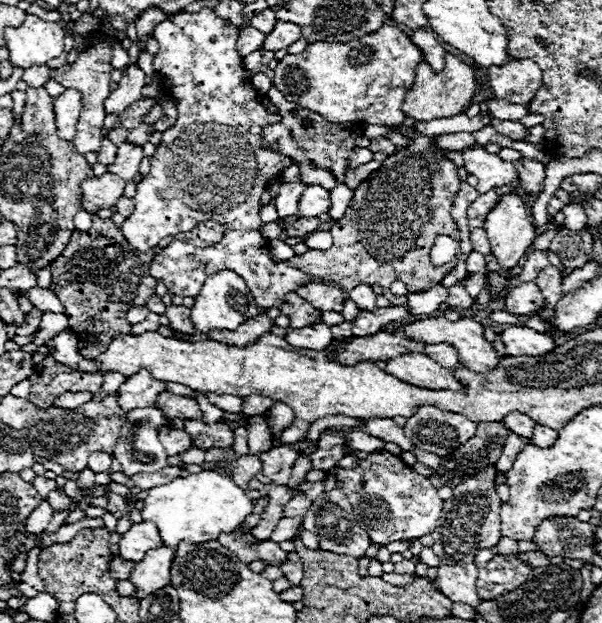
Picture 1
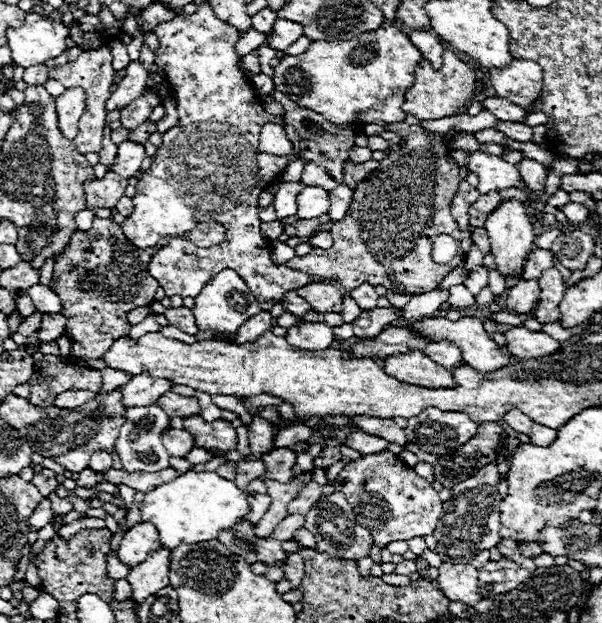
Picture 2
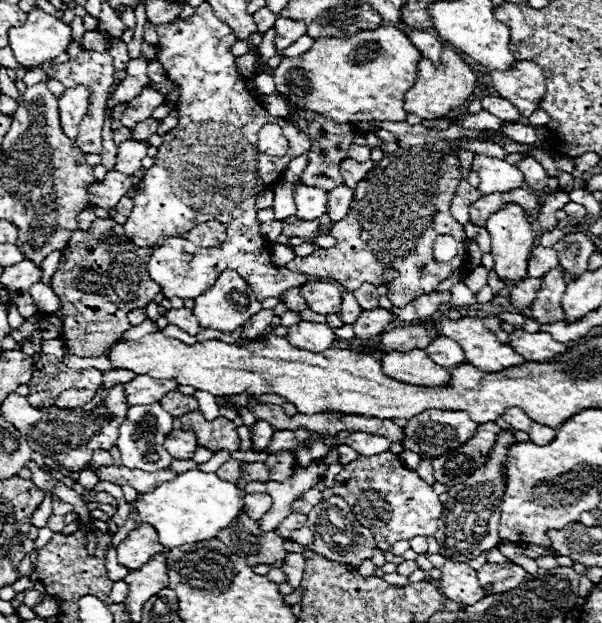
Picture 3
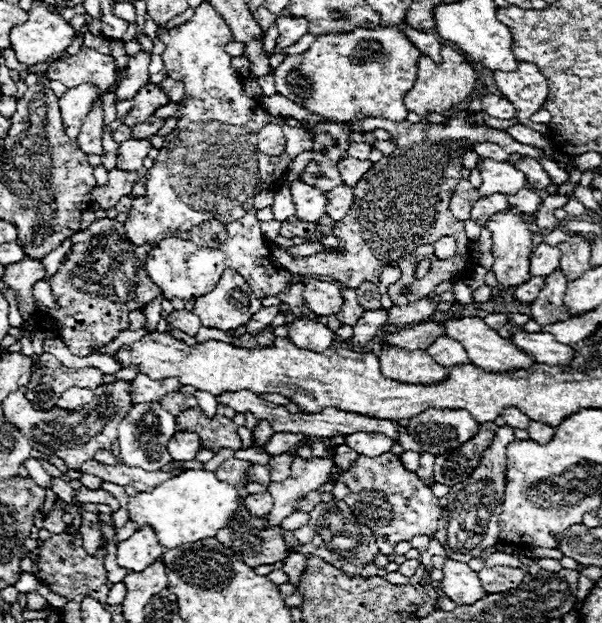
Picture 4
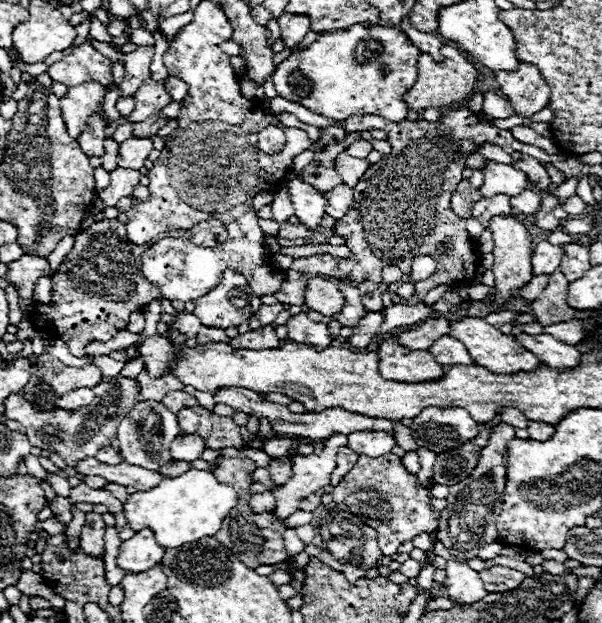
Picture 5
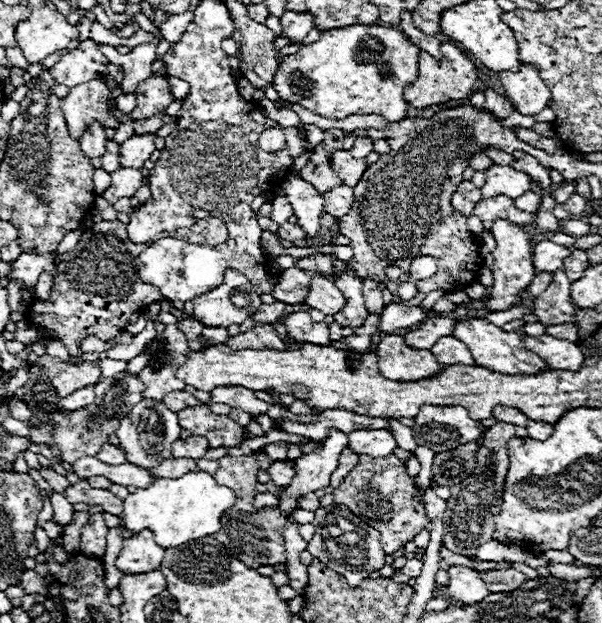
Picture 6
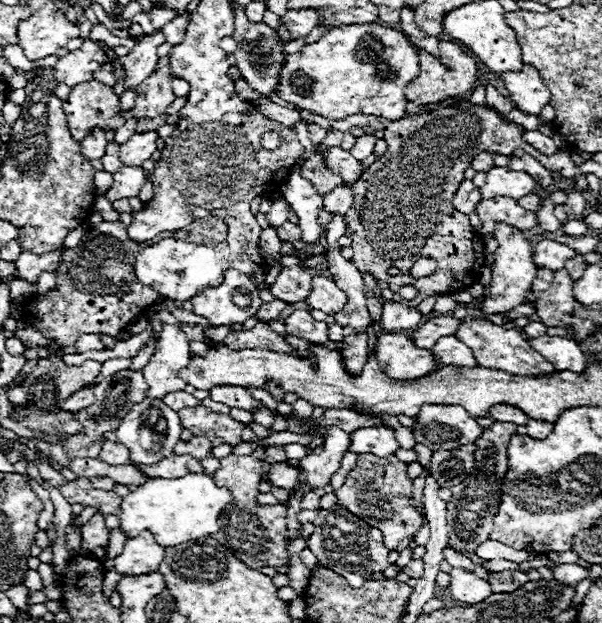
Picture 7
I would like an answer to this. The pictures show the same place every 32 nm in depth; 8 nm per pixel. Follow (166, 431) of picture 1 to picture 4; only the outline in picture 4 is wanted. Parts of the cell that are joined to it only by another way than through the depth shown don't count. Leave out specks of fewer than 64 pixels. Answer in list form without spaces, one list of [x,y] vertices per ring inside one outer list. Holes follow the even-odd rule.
[[[178,432],[168,444],[168,452],[174,460],[194,460],[200,450],[202,440],[192,432]]]

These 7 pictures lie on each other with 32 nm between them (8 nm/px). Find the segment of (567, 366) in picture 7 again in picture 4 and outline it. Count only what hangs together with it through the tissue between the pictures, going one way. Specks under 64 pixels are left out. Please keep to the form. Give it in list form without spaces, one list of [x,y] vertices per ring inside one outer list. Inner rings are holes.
[[[516,332],[512,334],[512,342],[516,342],[518,348],[536,356],[538,362],[548,366],[566,366],[574,358],[574,348],[554,340],[554,336],[548,332],[540,332],[540,334]]]

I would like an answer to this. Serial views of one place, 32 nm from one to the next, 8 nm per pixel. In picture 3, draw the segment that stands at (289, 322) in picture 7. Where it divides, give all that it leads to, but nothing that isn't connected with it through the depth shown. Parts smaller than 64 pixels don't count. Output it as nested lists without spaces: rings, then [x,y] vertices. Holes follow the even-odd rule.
[[[300,320],[298,324],[288,328],[286,340],[292,346],[296,346],[296,348],[304,348],[304,350],[312,350],[312,352],[322,352],[322,350],[332,346],[332,342],[336,340],[336,334],[326,324],[316,324],[316,322]]]

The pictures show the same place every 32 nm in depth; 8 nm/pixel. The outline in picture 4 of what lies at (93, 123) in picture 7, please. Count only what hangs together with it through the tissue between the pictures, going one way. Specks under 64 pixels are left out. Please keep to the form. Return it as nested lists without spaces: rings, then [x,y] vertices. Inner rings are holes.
[[[80,84],[74,88],[68,88],[64,96],[60,96],[60,112],[66,126],[66,134],[76,138],[80,134],[82,122],[88,116],[90,108],[94,106],[98,96],[98,88],[92,84]]]

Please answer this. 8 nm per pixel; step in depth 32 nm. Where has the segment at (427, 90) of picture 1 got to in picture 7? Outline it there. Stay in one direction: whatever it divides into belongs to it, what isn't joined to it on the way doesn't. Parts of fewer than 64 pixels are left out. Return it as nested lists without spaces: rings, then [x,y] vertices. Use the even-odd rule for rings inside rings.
[[[440,40],[440,56],[432,56],[424,50],[418,48],[418,60],[420,60],[420,74],[416,80],[412,80],[412,84],[408,84],[406,88],[406,98],[412,100],[418,106],[424,104],[436,104],[440,100],[446,98],[456,98],[456,96],[466,96],[468,92],[472,92],[472,84],[476,82],[476,60],[474,56],[470,56],[470,52],[464,46],[458,46],[454,42],[448,40]]]

